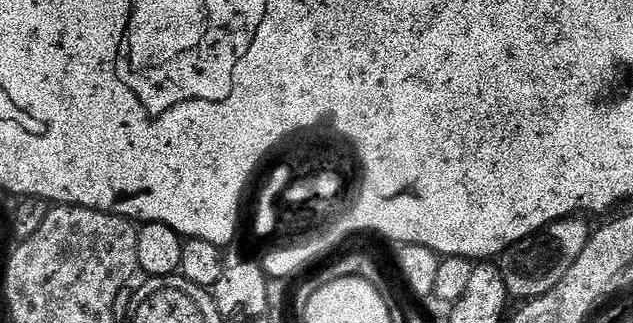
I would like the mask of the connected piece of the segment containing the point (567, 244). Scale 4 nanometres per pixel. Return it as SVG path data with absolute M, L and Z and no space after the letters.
M580 215L564 217L561 221L551 221L544 229L539 229L534 235L514 243L505 253L500 254L498 264L502 271L502 283L506 283L509 298L516 300L517 297L517 302L527 303L533 301L535 297L541 297L554 291L554 287L558 287L558 283L566 279L566 271L570 271L570 267L578 263L578 255L586 251L586 243L592 238L594 232L593 226L588 226L584 221L587 220Z

